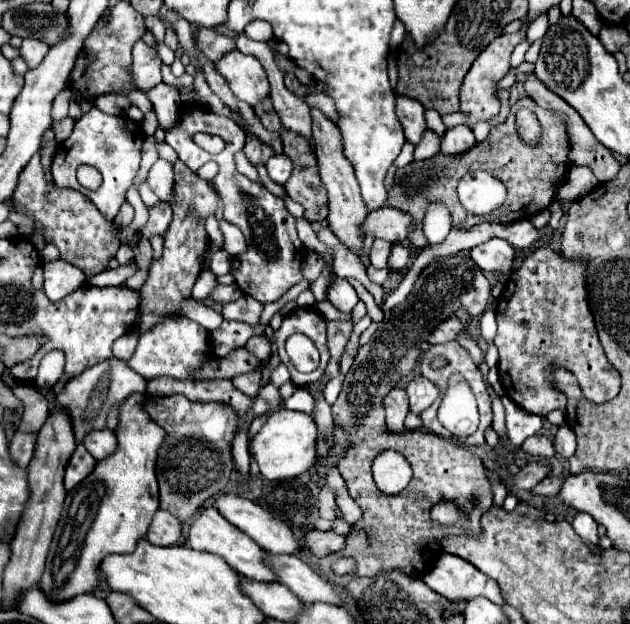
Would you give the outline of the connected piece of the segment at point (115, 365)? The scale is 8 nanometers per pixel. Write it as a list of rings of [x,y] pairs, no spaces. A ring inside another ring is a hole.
[[[109,357],[97,365],[93,365],[91,369],[85,369],[85,373],[73,377],[65,389],[57,395],[55,405],[53,407],[67,407],[73,419],[73,429],[75,429],[75,437],[77,443],[81,443],[81,439],[85,437],[85,433],[89,433],[91,429],[101,429],[105,427],[107,421],[107,413],[113,405],[121,403],[125,397],[129,397],[131,393],[143,393],[145,391],[145,377],[135,373],[127,361],[117,359],[117,357]]]

